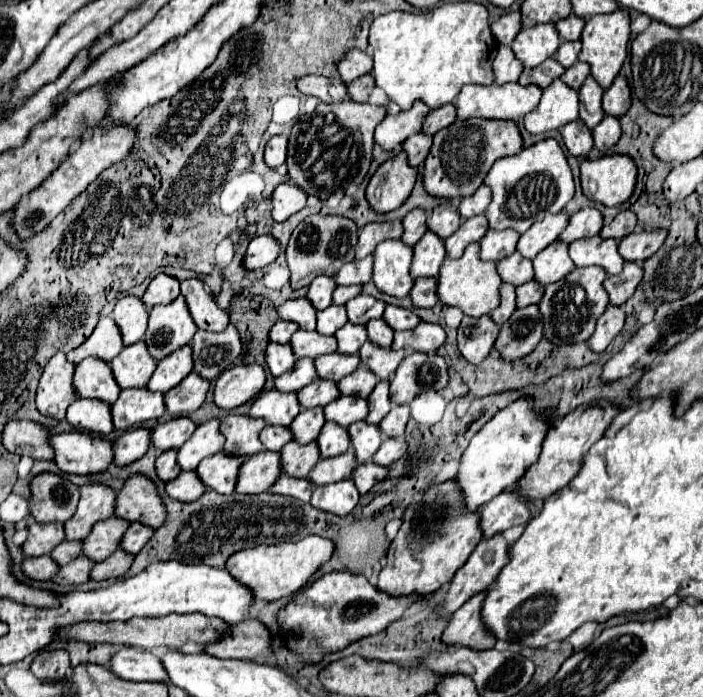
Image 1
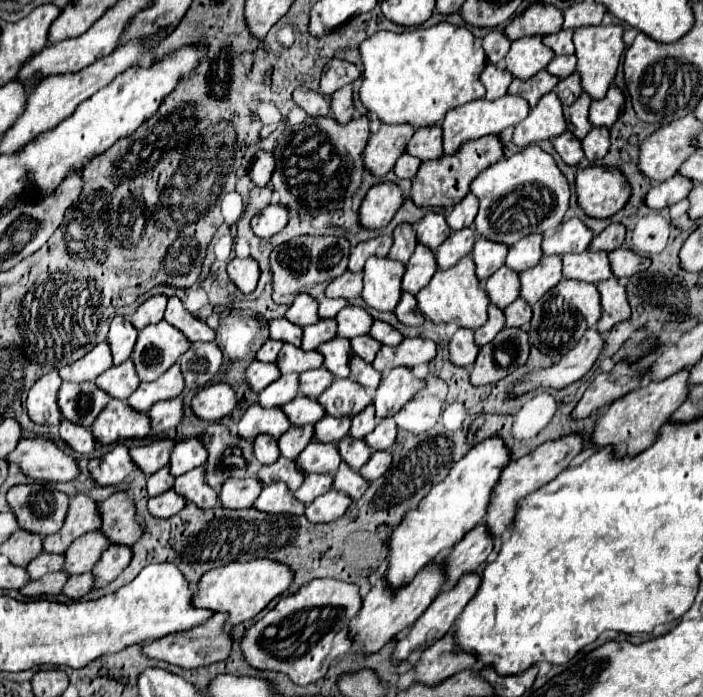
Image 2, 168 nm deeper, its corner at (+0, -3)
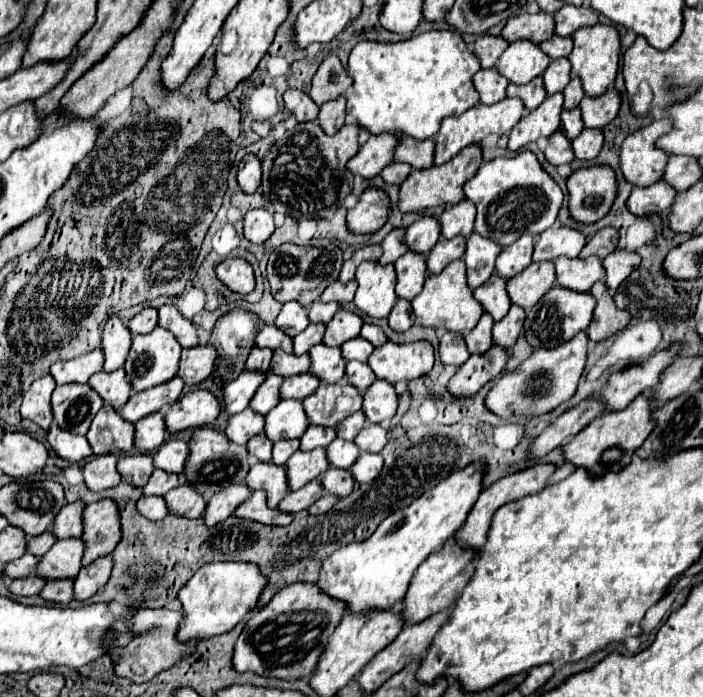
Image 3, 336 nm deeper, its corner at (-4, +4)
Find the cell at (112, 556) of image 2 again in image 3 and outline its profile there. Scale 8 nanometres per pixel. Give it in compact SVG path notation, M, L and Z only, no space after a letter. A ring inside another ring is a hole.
M110 555L96 559L90 563L90 567L82 567L78 577L74 579L74 599L76 601L86 601L90 599L100 587L106 585L106 579L110 577Z

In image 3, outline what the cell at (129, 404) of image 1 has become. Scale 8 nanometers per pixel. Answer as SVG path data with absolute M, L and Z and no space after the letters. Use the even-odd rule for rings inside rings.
M102 407L86 435L92 453L98 455L120 455L128 453L134 443L134 425L126 423L112 407Z

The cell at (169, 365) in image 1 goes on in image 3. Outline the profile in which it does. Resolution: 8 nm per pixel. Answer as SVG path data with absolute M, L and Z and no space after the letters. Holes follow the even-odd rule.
M180 377L170 379L170 383L164 383L162 387L152 387L150 391L140 391L130 397L130 401L120 409L120 415L128 423L136 423L138 419L160 411L166 405L172 405L184 389L184 383Z

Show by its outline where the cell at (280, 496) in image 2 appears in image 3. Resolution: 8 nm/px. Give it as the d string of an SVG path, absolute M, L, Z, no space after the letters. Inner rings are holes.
M252 491L250 497L234 511L234 515L238 519L248 519L262 525L274 525L274 527L284 527L292 521L292 515L282 515L278 509L268 509L266 495L262 495L262 491Z

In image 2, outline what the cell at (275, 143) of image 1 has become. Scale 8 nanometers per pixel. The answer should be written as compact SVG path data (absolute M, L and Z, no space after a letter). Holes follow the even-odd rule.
M258 150L256 156L254 156L254 162L252 162L252 168L250 168L252 182L258 184L258 186L266 186L272 178L274 170L276 170L274 154L266 152L266 150Z

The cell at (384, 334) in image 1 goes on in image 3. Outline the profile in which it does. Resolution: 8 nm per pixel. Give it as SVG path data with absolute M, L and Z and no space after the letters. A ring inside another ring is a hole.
M362 337L350 339L350 343L344 343L340 349L342 349L344 361L352 361L352 359L356 359L356 361L366 361L366 359L370 357L370 353L374 351L374 347L372 347L368 341L364 341Z

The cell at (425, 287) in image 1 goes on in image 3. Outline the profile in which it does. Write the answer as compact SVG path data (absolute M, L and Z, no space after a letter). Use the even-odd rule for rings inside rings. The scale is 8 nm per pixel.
M398 299L392 313L388 315L388 325L394 329L394 331L408 331L412 325L414 325L414 319L412 319L412 311L410 311L410 303L404 301L404 299Z

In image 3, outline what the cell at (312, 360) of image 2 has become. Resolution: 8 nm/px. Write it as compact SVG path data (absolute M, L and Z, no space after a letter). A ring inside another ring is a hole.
M274 351L272 361L270 361L270 373L280 375L280 377L292 377L306 373L310 367L310 357L308 355L286 355L282 351Z

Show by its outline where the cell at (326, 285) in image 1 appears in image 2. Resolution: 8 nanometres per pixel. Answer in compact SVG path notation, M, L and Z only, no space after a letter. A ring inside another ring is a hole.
M300 294L294 304L288 308L286 318L298 326L308 326L316 324L320 320L318 316L318 300L312 298L310 294Z

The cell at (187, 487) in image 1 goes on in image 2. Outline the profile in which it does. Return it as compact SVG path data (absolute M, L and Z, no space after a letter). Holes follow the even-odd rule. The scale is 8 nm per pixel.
M166 490L160 496L154 496L148 500L148 510L150 514L156 514L156 518L170 518L174 514L178 514L184 506L186 506L186 498L182 498L180 494L174 494L176 490Z

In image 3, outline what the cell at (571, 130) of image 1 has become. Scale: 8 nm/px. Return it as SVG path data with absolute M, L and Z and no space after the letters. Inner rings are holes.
M556 131L554 135L548 137L548 147L544 149L544 155L556 167L570 163L574 159L574 153L570 151L570 141L560 131Z

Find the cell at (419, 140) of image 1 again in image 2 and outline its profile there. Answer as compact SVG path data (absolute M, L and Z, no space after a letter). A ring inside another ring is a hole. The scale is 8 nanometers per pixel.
M406 152L406 154L402 154L402 156L396 160L394 172L396 172L398 178L412 178L412 176L416 176L420 164L422 164L420 158L416 158L416 156L412 156L412 154Z

